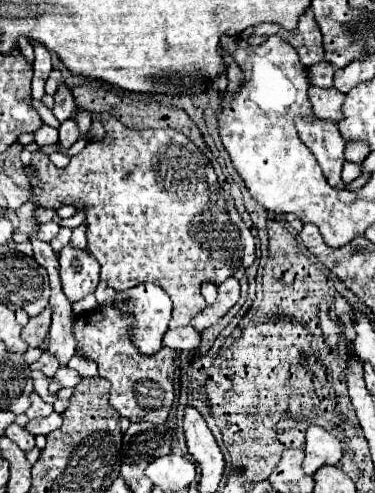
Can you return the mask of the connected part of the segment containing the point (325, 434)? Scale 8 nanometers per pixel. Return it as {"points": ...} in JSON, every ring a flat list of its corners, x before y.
{"points":[[309,425,305,433,305,461,303,471,313,475,323,465,335,465,341,459,341,443,321,425]]}

